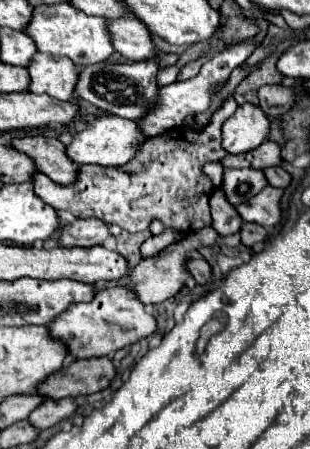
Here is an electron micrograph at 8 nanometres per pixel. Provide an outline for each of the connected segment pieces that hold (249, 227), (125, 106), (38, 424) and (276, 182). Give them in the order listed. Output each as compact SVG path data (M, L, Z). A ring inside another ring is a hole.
M243 223L239 235L241 235L241 243L245 247L255 247L255 245L259 245L259 243L263 243L267 239L265 229L259 227L259 225L253 225L253 223Z
M149 59L143 63L125 63L125 65L95 63L79 71L75 93L77 97L93 103L101 111L113 113L123 119L139 119L149 111L149 107L155 105L155 95L159 91L159 87L155 85L157 71L159 71L159 63L155 59ZM115 83L119 83L119 87L115 87Z
M59 399L59 401L43 401L29 417L27 421L35 427L35 429L49 429L53 427L55 423L67 419L69 415L75 413L75 405L71 399Z
M269 167L269 169L263 171L263 175L265 175L265 179L267 179L267 183L271 187L283 189L283 187L287 187L291 183L291 177L283 167Z

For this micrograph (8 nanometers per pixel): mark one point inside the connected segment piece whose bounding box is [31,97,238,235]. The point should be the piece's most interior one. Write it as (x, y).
(163, 181)

